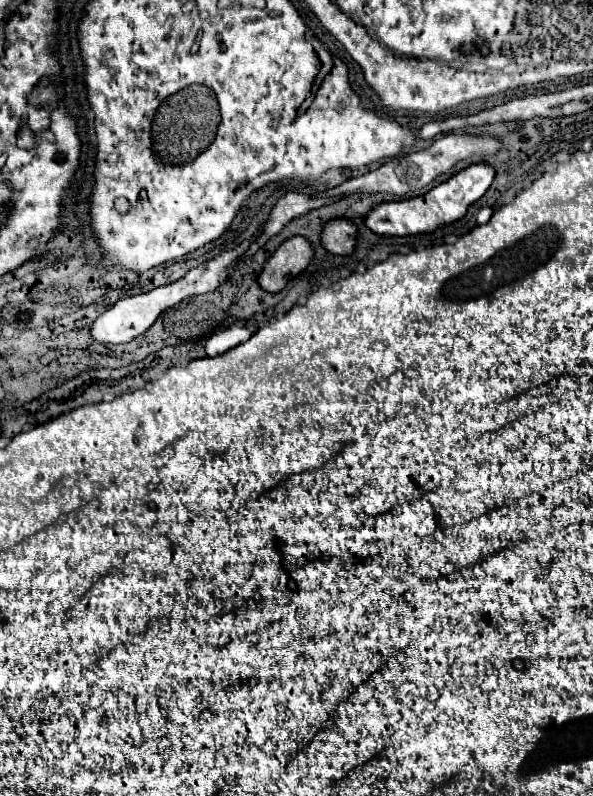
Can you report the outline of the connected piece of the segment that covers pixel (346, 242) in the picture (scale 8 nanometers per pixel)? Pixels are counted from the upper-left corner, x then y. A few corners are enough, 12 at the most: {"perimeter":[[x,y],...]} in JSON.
{"perimeter":[[333,219],[323,229],[323,247],[333,255],[351,255],[357,225]]}

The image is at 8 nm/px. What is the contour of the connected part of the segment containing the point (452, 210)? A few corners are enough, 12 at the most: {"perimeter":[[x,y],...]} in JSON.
{"perimeter":[[475,163],[429,193],[377,205],[379,235],[431,233],[481,199],[495,167]]}

